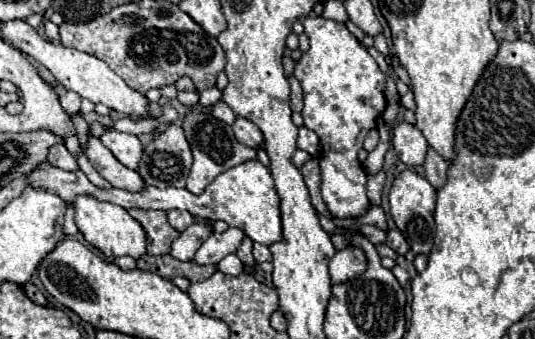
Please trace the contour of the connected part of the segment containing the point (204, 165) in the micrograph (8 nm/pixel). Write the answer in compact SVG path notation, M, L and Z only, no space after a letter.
M192 108L192 110L186 114L186 118L182 120L182 128L184 128L184 134L186 134L188 142L190 142L192 154L194 154L194 164L192 164L188 182L186 182L186 188L188 188L192 194L204 192L204 188L206 188L218 174L230 170L232 166L238 166L238 164L242 164L242 162L248 162L248 160L254 160L254 158L256 158L256 150L254 150L254 148L248 148L248 146L242 146L242 144L234 138L232 128L226 126L224 122L216 120L212 114L208 114L208 110Z

